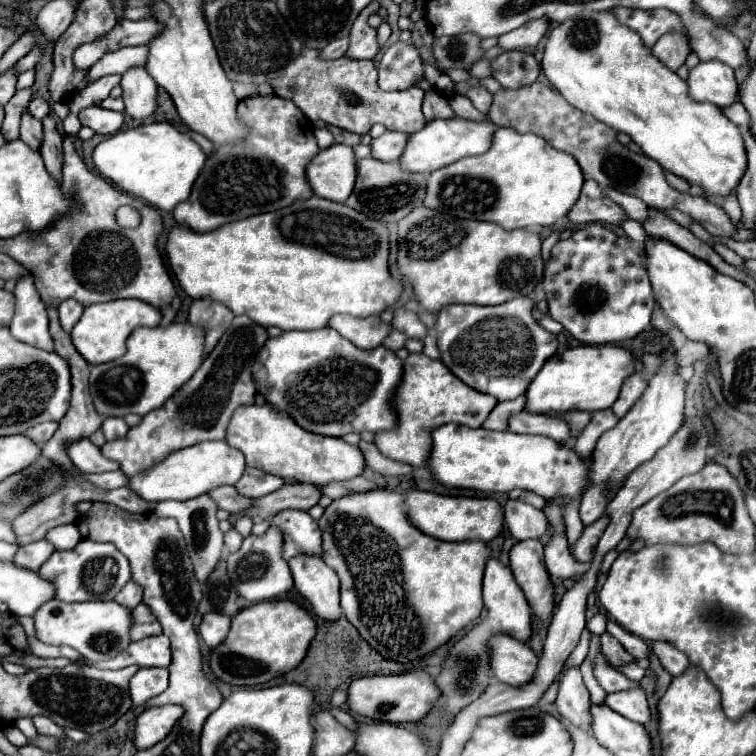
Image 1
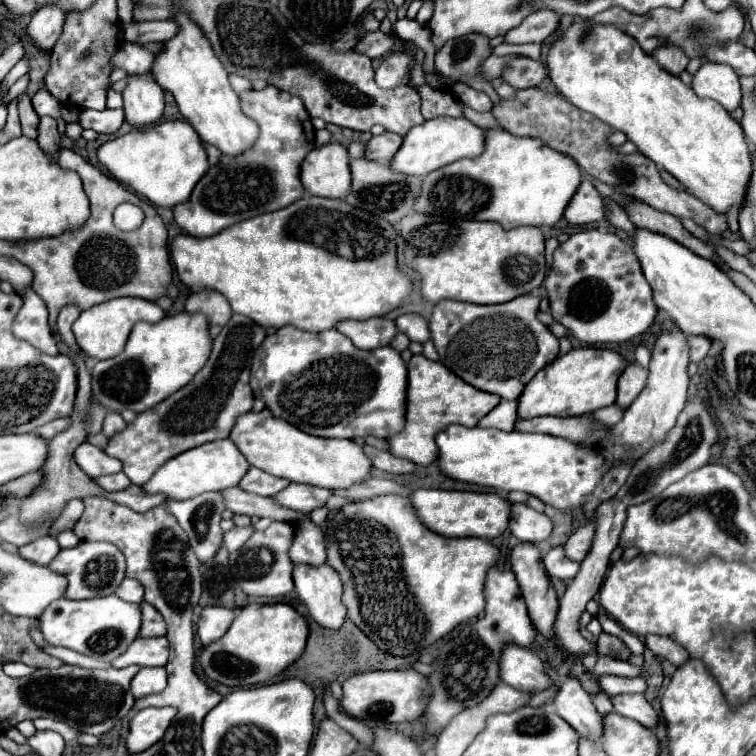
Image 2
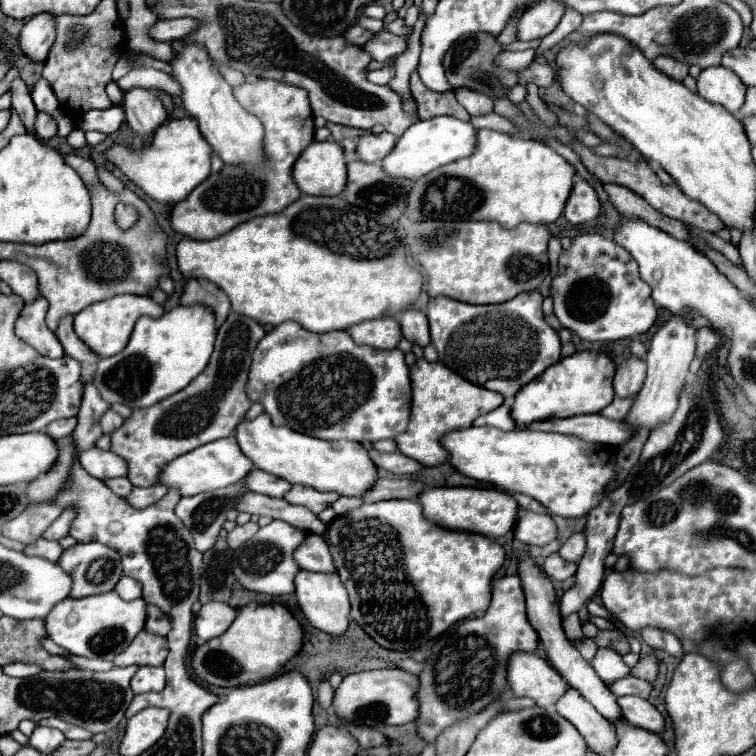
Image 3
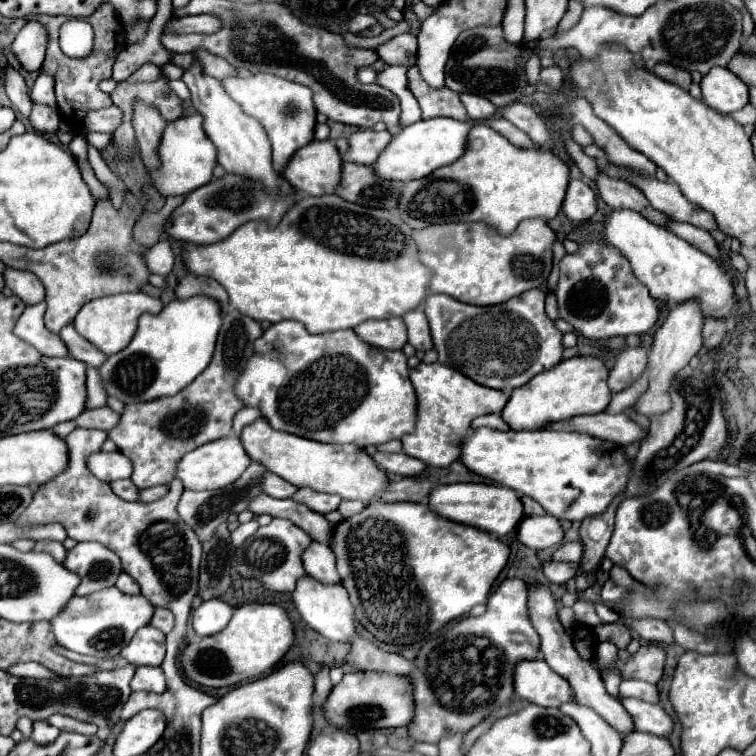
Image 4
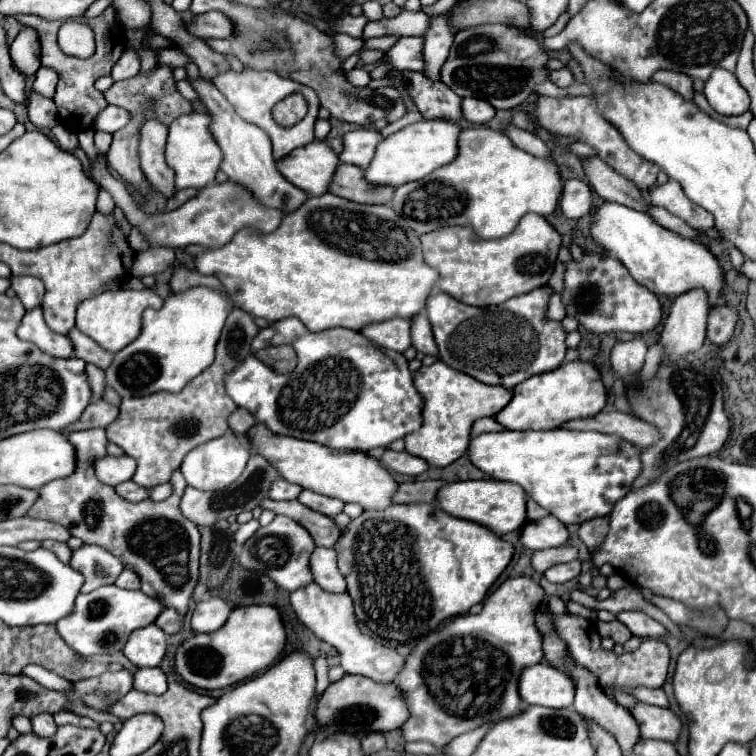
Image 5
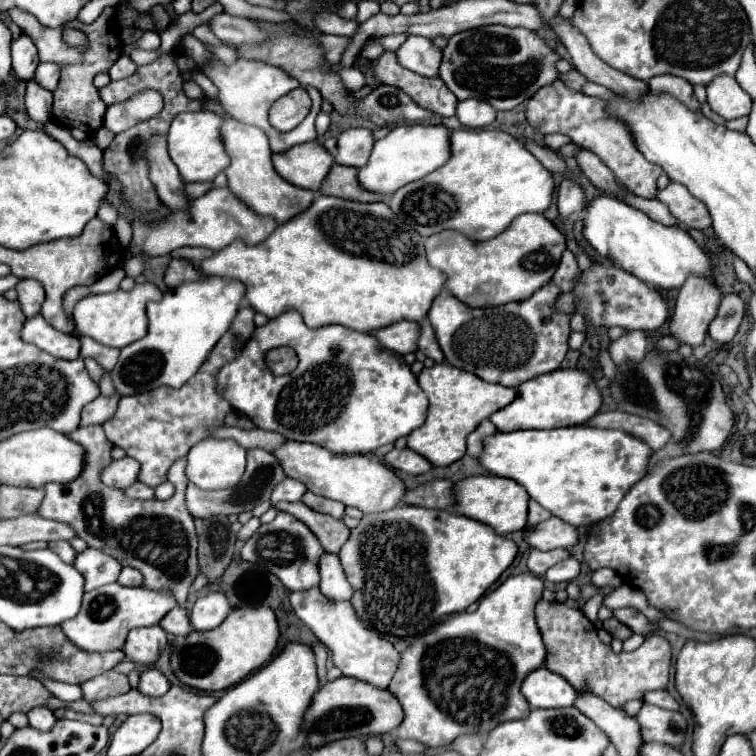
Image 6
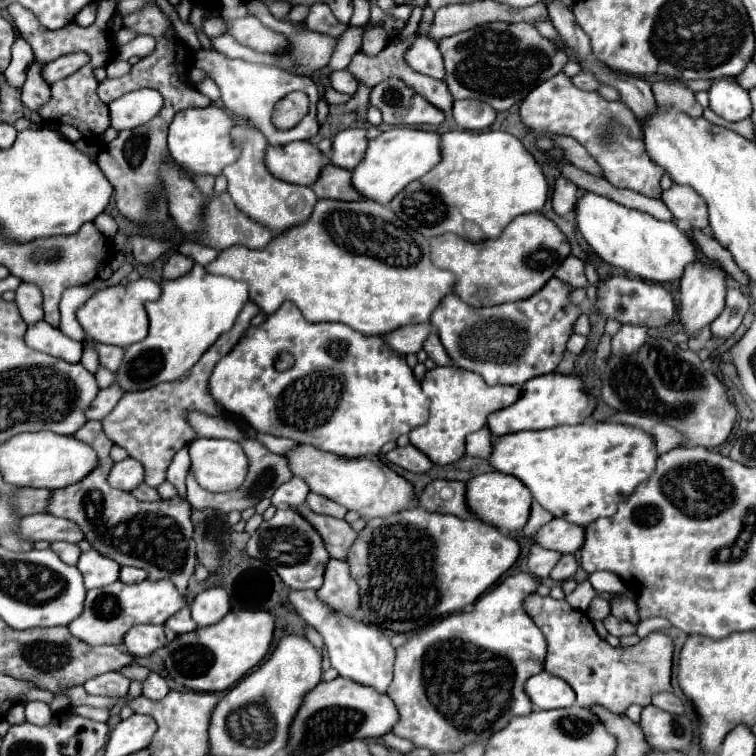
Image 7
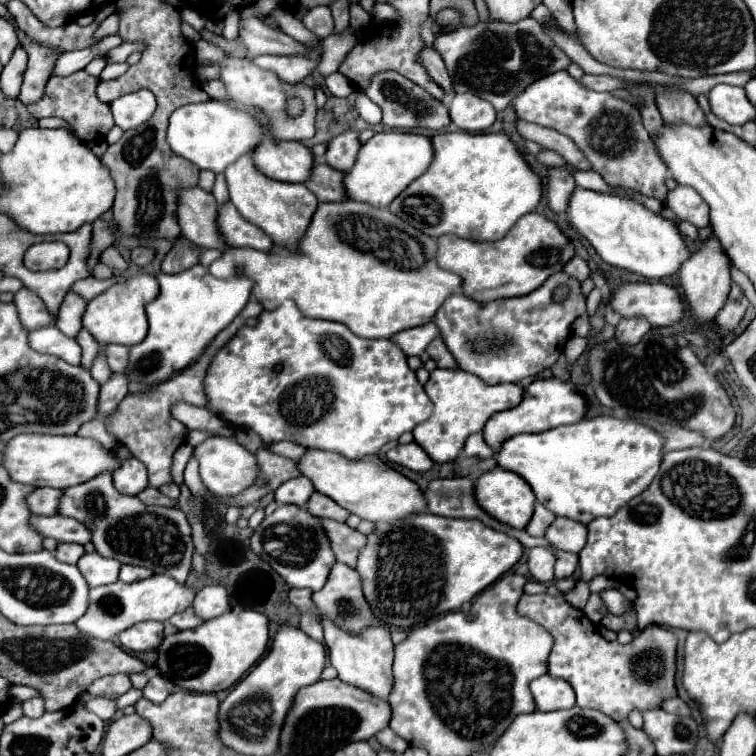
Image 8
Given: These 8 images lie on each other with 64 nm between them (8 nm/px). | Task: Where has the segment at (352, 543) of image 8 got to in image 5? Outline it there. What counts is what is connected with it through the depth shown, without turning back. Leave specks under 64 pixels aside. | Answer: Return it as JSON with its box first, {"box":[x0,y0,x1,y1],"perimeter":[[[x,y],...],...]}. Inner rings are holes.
{"box":[260,498,342,548],"perimeter":[[[264,498],[260,502],[260,508],[272,510],[274,514],[282,514],[282,516],[288,516],[288,518],[296,520],[300,526],[304,526],[310,532],[314,542],[318,546],[324,546],[324,548],[334,548],[334,544],[338,542],[338,538],[342,534],[342,530],[334,524],[332,518],[328,518],[320,512],[312,512],[308,506],[300,504],[298,500],[276,502],[276,500]]]}

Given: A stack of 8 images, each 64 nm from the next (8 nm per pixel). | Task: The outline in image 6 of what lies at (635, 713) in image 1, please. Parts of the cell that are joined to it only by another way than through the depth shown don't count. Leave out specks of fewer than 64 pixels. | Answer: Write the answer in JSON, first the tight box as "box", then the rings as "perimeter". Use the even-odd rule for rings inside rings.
{"box":[636,704,686,746],"perimeter":[[[642,704],[636,714],[644,742],[662,742],[678,746],[686,736],[686,720],[680,712],[670,712],[652,704]]]}

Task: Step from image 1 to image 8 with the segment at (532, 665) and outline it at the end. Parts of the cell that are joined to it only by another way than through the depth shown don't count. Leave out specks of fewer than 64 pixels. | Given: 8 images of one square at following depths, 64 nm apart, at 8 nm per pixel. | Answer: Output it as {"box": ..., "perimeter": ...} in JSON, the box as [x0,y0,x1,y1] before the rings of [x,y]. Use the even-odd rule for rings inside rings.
{"box":[530,674,576,712],"perimeter":[[[544,674],[530,682],[530,692],[534,696],[536,708],[550,712],[550,710],[566,710],[576,704],[574,690],[568,682],[560,678],[552,678],[550,674]]]}

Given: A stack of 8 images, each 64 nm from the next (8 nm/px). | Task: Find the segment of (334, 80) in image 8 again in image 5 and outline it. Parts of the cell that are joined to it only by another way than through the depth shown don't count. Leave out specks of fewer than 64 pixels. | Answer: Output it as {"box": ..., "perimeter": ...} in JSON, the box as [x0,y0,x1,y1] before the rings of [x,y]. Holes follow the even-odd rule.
{"box":[348,68,370,86],"perimeter":[[[352,68],[348,74],[348,80],[354,84],[354,86],[368,86],[370,84],[370,72],[364,70],[364,68]]]}

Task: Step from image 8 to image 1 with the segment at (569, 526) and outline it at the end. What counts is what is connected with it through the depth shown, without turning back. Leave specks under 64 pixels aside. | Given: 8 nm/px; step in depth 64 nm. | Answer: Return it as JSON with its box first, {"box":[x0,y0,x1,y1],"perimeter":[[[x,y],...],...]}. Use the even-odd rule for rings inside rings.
{"box":[504,500,548,540],"perimeter":[[[508,500],[506,502],[504,520],[516,540],[540,538],[548,530],[548,520],[542,514],[542,510],[536,510],[522,500]]]}

